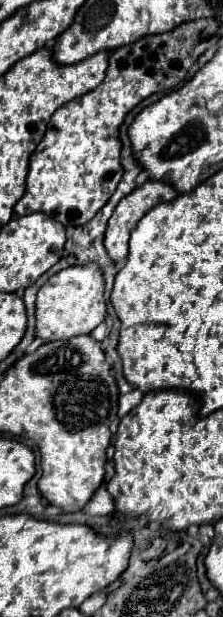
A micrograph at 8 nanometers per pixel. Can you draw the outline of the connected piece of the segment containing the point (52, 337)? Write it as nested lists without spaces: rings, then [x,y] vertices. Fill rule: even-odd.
[[[87,263],[59,271],[37,293],[35,335],[41,337],[43,341],[57,341],[91,333],[105,319],[107,313],[103,293],[105,293],[105,281],[99,265]]]

